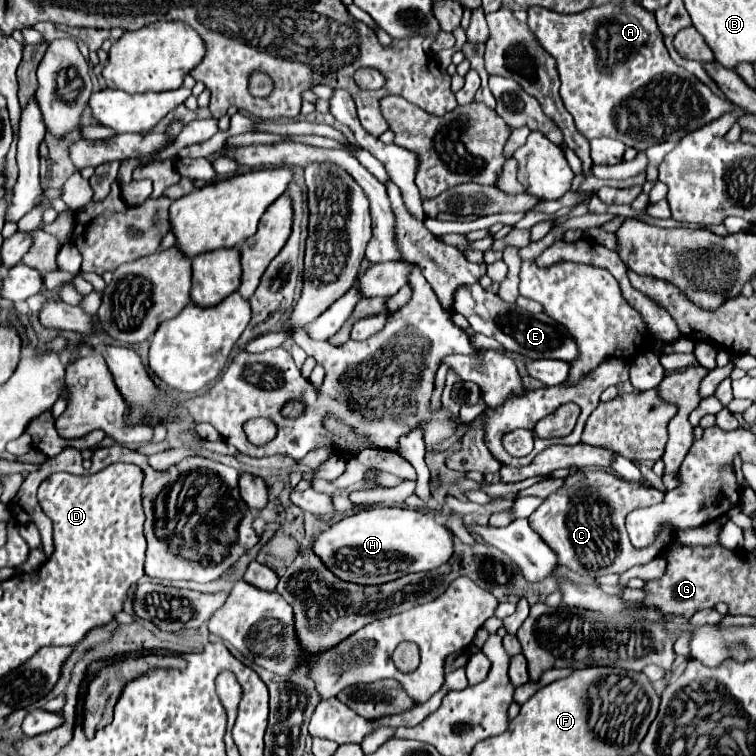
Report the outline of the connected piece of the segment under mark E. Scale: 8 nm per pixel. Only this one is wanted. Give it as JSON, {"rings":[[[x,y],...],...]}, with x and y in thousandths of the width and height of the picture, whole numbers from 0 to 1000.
{"rings":[[[632,374],[622,380],[608,380],[603,385],[601,409],[619,422],[624,438],[656,448],[675,467],[685,467],[698,475],[762,475],[762,454],[757,454],[751,438],[746,438],[746,433],[741,433],[733,422],[725,422],[725,417],[720,414],[698,414],[683,401],[669,401],[659,390],[638,382]]]}

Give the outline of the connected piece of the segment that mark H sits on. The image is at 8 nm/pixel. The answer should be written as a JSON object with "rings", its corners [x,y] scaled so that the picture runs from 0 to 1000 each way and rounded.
{"rings":[[[492,671],[437,694],[415,713],[413,729],[447,766],[476,774],[503,774],[590,745],[598,734],[598,705],[558,676],[537,671]]]}

